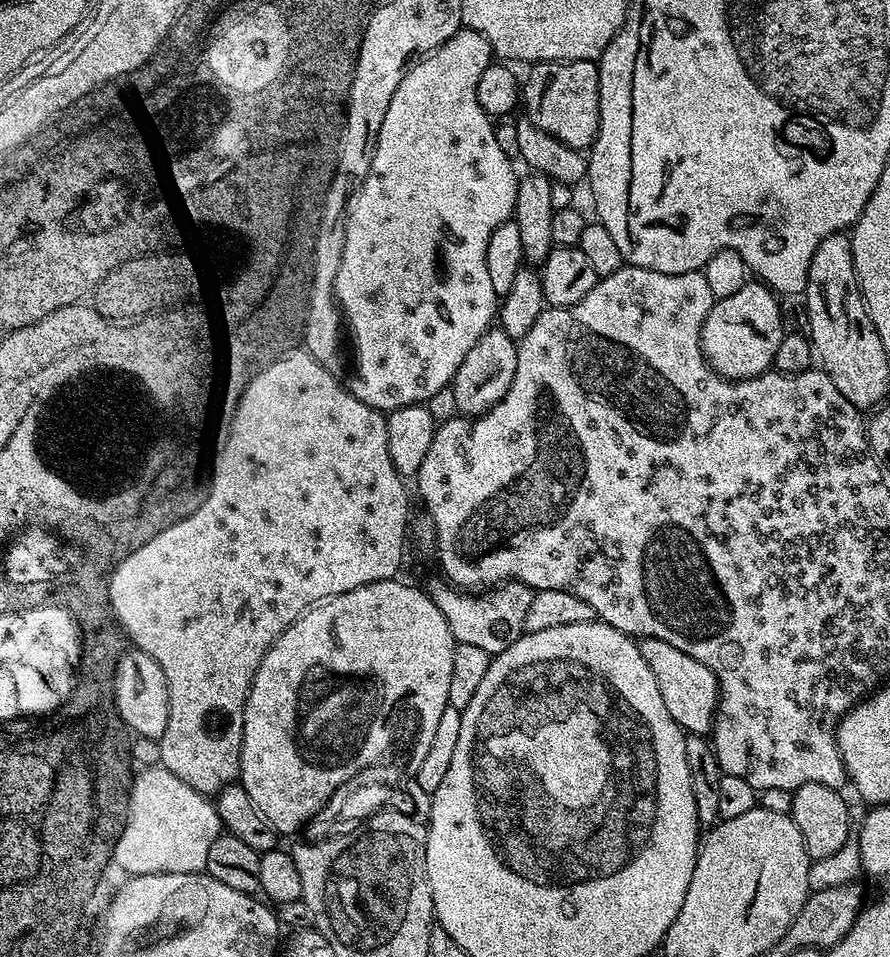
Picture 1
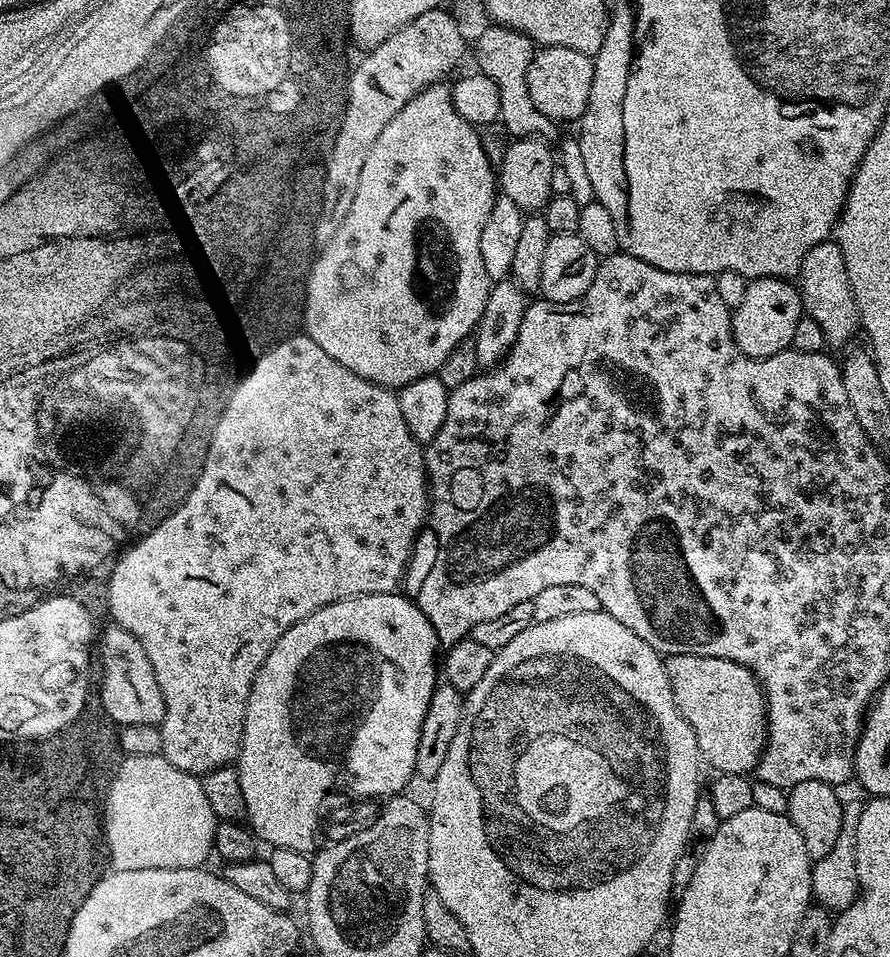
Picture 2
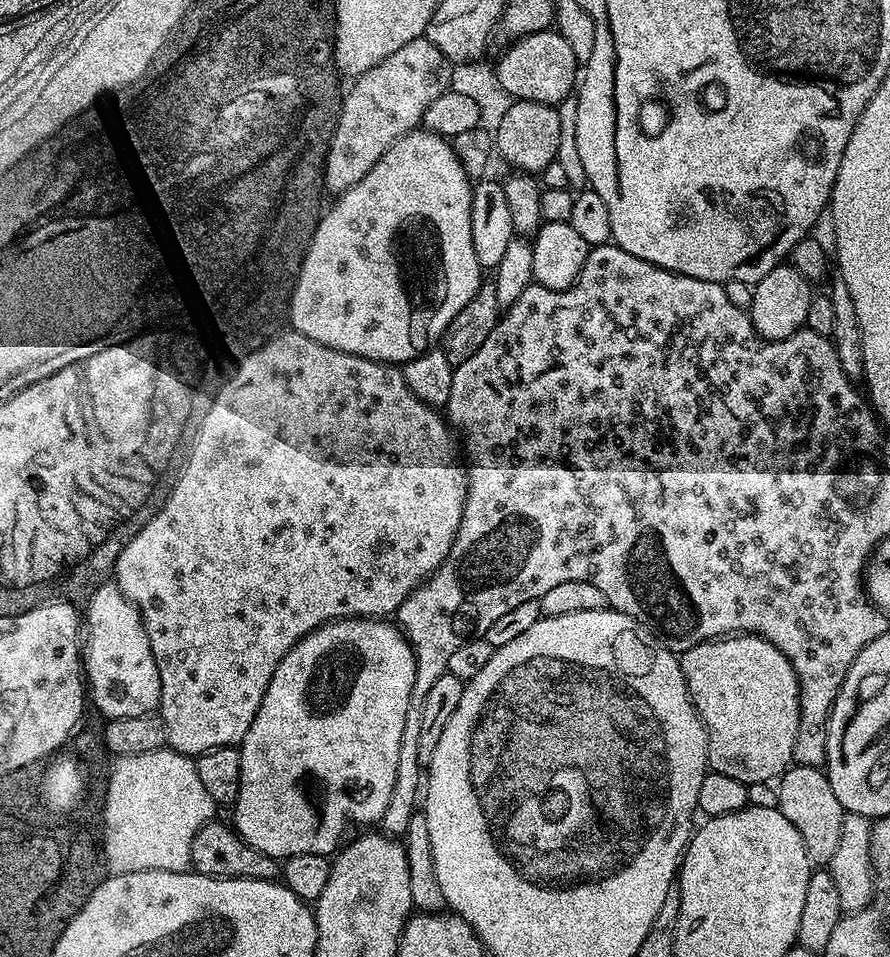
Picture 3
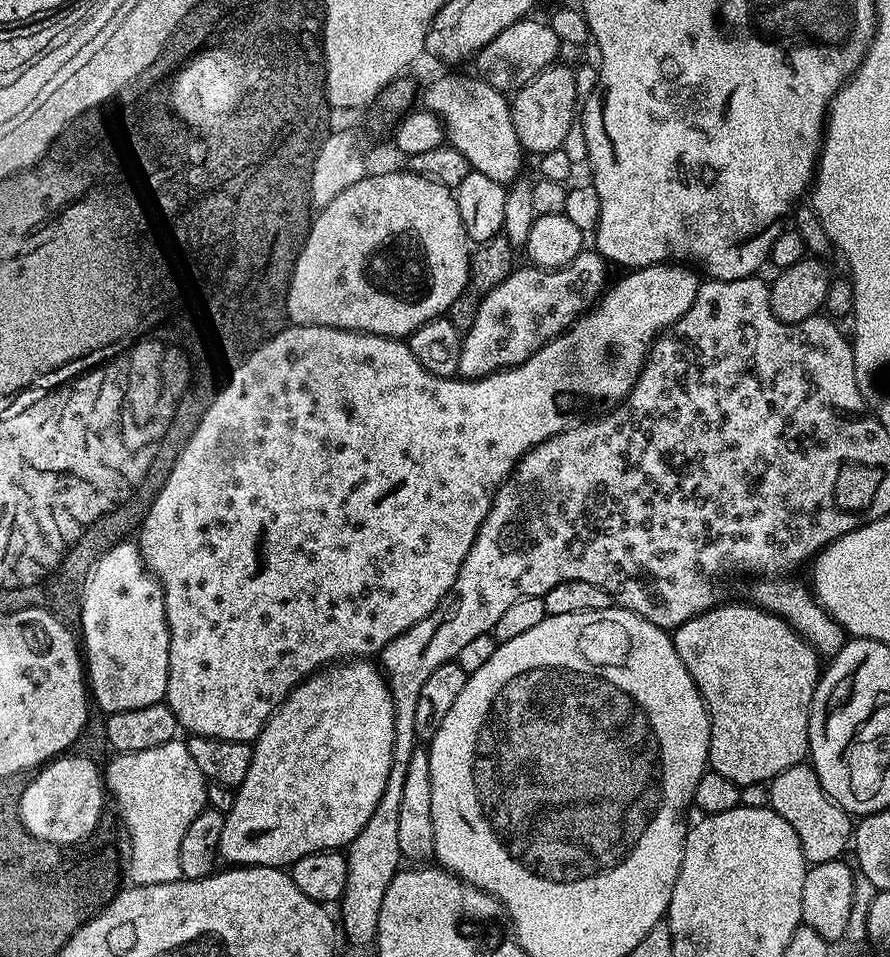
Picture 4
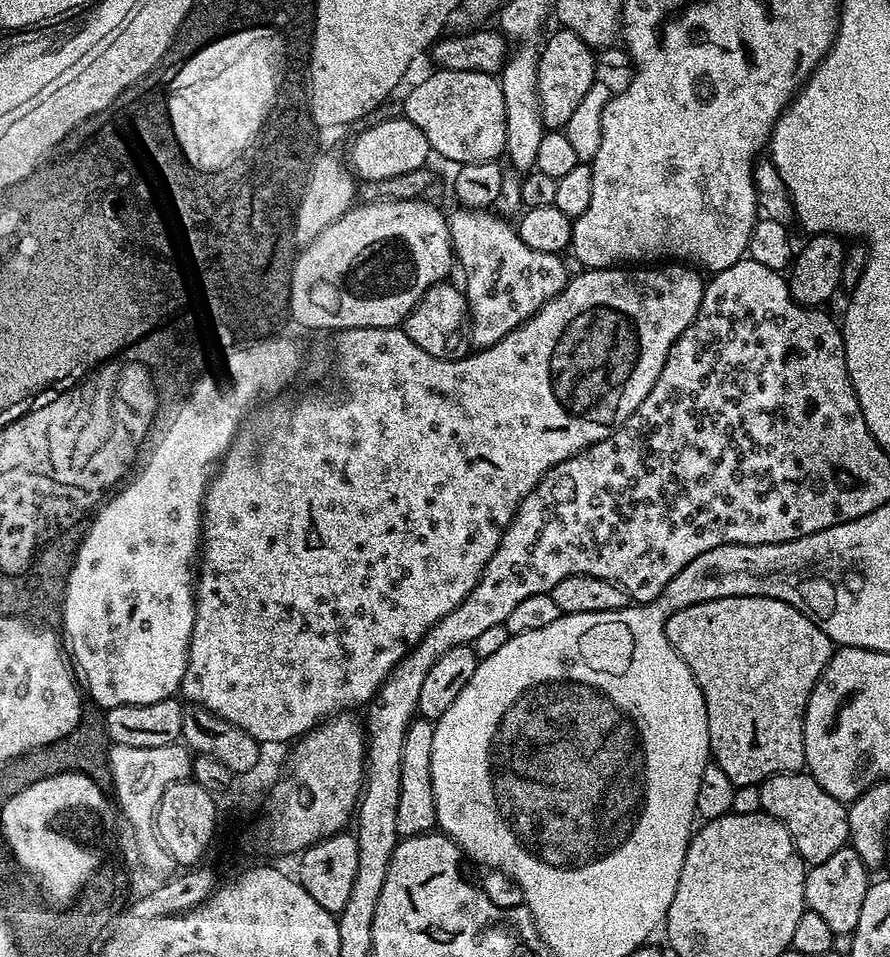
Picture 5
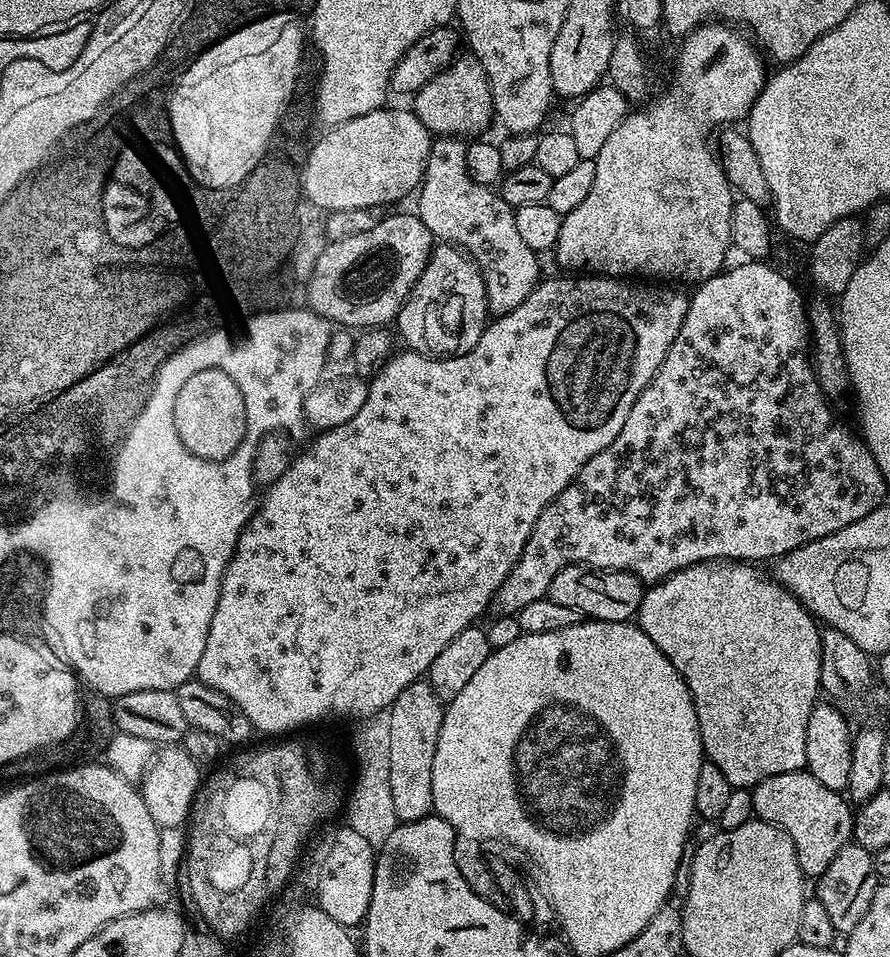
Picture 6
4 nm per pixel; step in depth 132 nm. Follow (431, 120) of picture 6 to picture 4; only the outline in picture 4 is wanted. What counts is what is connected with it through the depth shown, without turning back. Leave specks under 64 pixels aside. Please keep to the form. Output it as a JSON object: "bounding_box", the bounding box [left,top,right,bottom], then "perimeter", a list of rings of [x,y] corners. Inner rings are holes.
{"bounding_box":[423,75,526,186],"perimeter":[[[479,75],[440,76],[428,89],[423,89],[423,107],[433,112],[444,126],[449,145],[462,153],[469,169],[494,178],[505,186],[517,180],[525,171],[526,153],[518,142],[518,134],[512,121],[512,106],[509,97],[490,86]]]}

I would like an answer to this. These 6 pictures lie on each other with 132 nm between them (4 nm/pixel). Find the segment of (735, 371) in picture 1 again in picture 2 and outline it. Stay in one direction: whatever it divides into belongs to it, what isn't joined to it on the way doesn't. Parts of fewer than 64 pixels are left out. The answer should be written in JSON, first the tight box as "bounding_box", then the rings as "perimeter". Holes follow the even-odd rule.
{"bounding_box":[732,276,802,360],"perimeter":[[[763,276],[757,280],[749,279],[744,288],[740,305],[732,312],[732,337],[742,354],[761,360],[792,348],[794,326],[798,326],[802,315],[800,290],[787,279],[779,280],[773,276]]]}

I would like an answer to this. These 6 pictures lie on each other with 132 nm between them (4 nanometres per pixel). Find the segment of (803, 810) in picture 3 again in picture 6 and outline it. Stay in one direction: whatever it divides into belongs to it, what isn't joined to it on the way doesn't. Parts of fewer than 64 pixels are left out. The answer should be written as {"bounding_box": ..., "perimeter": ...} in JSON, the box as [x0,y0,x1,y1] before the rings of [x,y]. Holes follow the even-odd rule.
{"bounding_box":[751,770,853,878],"perimeter":[[[806,770],[774,774],[751,789],[752,811],[775,822],[794,842],[798,866],[808,878],[818,878],[834,858],[852,840],[853,809],[843,795],[830,786],[822,786]]]}

